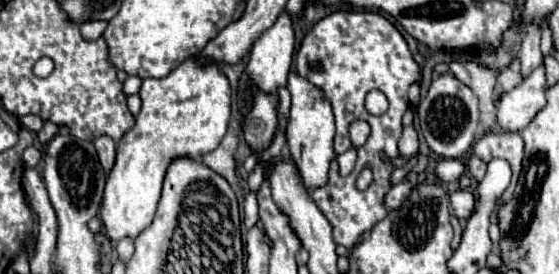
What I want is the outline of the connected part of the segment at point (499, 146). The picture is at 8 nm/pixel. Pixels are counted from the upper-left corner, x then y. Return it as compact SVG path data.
M488 131L476 145L474 155L480 157L484 163L490 163L490 159L506 159L512 167L512 183L504 191L500 203L508 203L514 197L514 187L522 171L522 157L524 157L524 143L520 133L494 133Z

